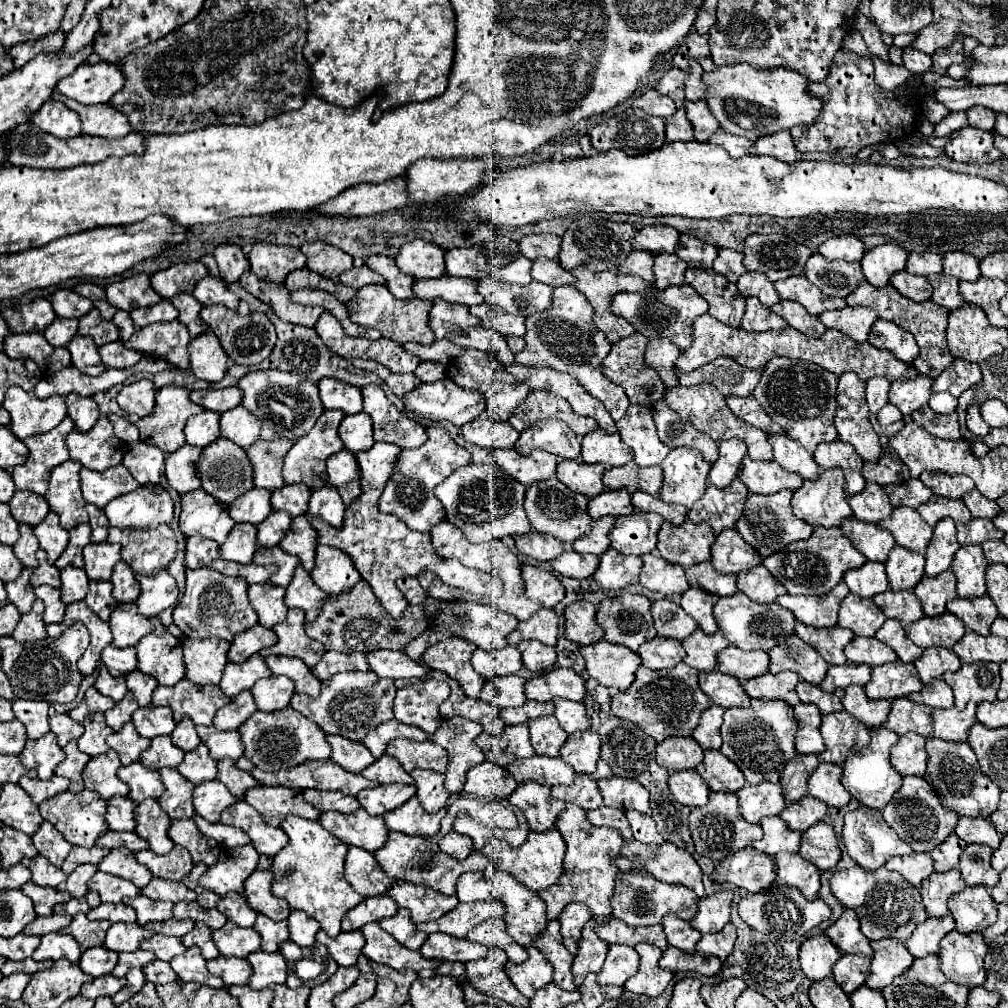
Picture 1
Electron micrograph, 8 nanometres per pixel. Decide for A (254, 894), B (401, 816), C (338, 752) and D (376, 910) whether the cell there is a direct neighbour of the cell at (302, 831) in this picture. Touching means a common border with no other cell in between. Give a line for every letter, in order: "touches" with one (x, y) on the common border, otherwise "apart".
A: touches (276, 895)
B: apart
C: apart
D: touches (347, 911)

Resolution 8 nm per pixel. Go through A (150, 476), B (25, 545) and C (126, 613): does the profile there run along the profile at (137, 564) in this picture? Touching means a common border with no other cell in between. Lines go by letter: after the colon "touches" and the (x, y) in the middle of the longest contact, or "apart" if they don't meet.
A: apart
B: apart
C: apart

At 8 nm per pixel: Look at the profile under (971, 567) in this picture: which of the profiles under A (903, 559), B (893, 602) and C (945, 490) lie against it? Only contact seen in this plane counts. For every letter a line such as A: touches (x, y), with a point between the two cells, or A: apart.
A: apart
B: apart
C: apart

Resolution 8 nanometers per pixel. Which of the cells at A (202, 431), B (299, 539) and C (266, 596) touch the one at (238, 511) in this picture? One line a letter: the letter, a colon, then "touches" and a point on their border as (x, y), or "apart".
A: apart
B: apart
C: apart

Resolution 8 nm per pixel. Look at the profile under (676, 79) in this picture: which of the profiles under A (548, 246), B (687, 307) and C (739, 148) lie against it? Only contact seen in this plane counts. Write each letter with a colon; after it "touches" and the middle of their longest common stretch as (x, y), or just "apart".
A: apart
B: apart
C: apart

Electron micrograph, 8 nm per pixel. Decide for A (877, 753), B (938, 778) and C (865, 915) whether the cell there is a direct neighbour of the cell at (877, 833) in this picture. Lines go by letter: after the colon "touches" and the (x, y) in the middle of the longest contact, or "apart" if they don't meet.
A: touches (871, 807)
B: apart
C: touches (869, 869)

